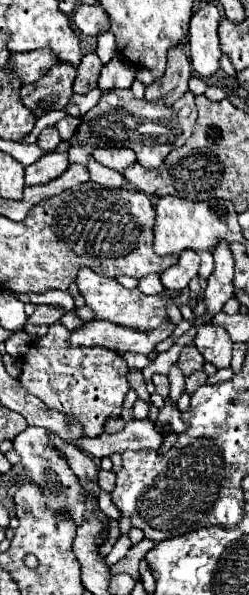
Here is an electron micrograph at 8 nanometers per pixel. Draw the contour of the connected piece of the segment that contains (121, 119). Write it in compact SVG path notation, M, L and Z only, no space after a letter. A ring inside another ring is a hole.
M131 90L103 92L99 104L83 116L77 136L69 140L69 162L87 164L87 158L97 146L125 146L137 154L137 162L141 166L157 168L173 148L183 146L189 140L197 120L193 98L193 92L185 92L175 104L167 106L163 100L137 100Z

